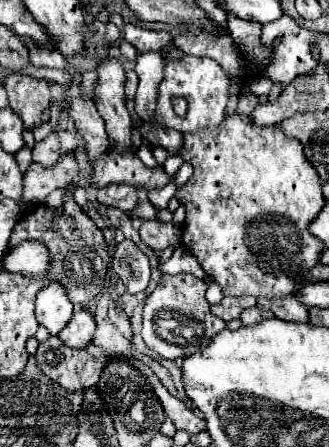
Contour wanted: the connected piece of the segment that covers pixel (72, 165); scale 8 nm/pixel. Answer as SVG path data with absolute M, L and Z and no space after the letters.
M73 153L61 155L61 159L57 159L57 165L53 167L41 167L39 163L31 161L23 175L23 199L35 205L43 205L51 191L69 187L77 179L77 175L79 163Z

